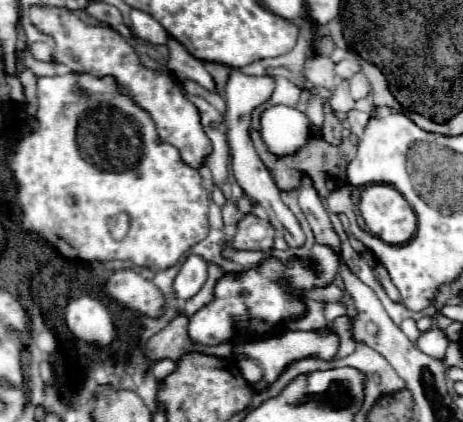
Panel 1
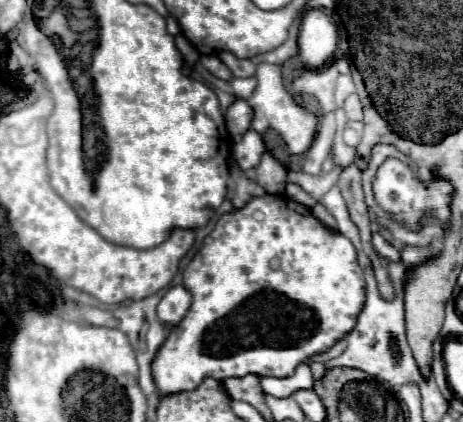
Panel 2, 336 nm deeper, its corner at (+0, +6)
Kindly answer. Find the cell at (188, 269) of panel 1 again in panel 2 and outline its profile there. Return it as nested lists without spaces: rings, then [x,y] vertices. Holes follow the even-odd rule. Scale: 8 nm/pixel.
[[[178,285],[172,287],[162,297],[158,305],[158,319],[166,325],[178,325],[178,321],[182,321],[188,309],[190,309],[190,293],[182,285]]]

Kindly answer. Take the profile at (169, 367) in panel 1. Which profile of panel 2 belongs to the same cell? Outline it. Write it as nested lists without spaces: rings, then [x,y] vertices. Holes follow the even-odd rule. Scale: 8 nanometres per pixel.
[[[262,195],[262,197],[252,197],[244,207],[234,209],[230,213],[220,215],[216,221],[214,231],[204,239],[202,249],[194,255],[194,259],[188,263],[184,269],[184,283],[182,283],[188,293],[192,295],[192,305],[186,313],[186,317],[176,325],[170,333],[170,337],[164,341],[162,349],[158,351],[154,359],[154,381],[162,393],[178,393],[178,391],[190,391],[196,389],[206,377],[214,377],[218,381],[224,381],[228,377],[244,377],[248,373],[258,375],[258,377],[290,377],[294,369],[308,361],[312,355],[326,353],[332,345],[336,345],[340,339],[344,339],[350,329],[354,329],[358,313],[362,313],[362,305],[366,303],[366,281],[362,267],[358,265],[356,259],[356,247],[348,237],[344,237],[340,231],[328,229],[324,223],[320,223],[312,211],[306,205],[296,203],[294,199],[286,195]]]

